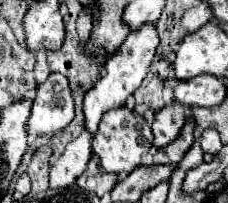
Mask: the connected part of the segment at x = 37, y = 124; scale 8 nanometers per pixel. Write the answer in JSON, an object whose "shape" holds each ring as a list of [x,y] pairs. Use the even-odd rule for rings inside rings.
{"shape":[[[52,73],[42,85],[32,105],[26,131],[30,137],[52,139],[56,131],[62,131],[74,119],[74,101],[70,95],[68,79],[60,73]]]}

